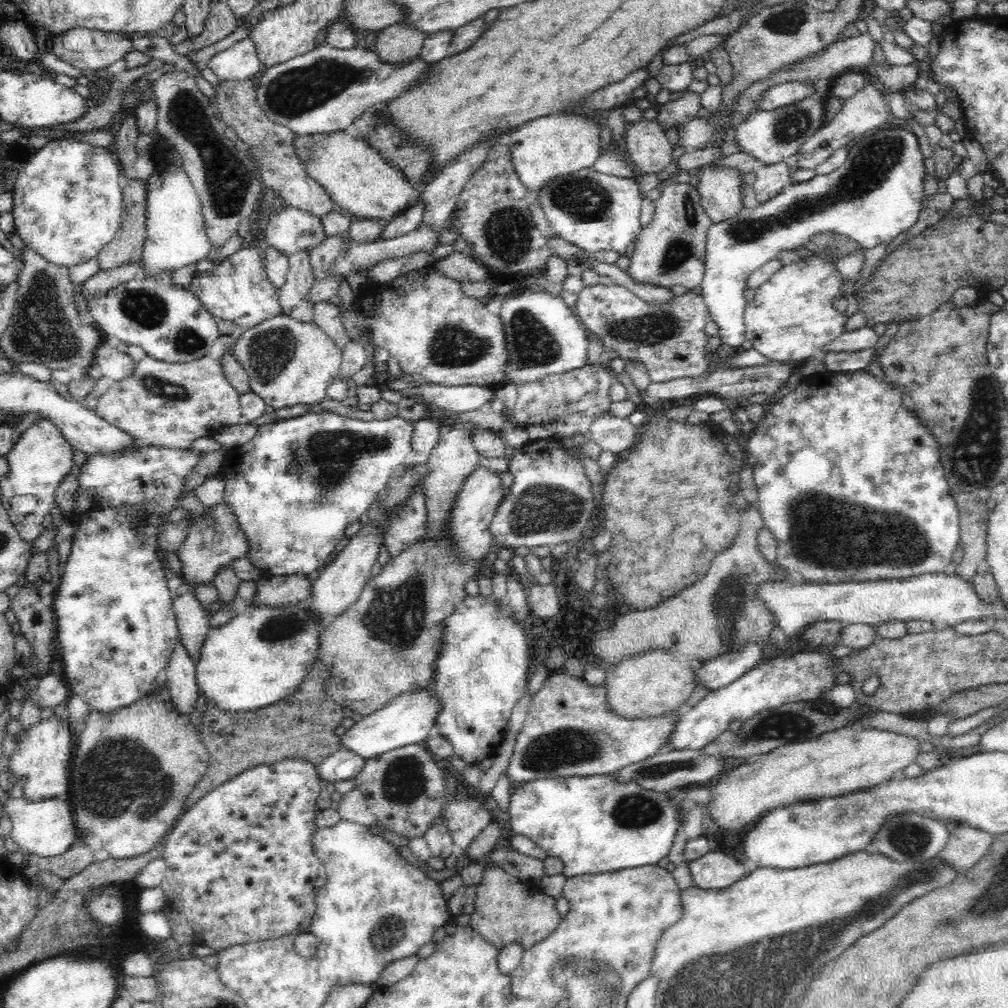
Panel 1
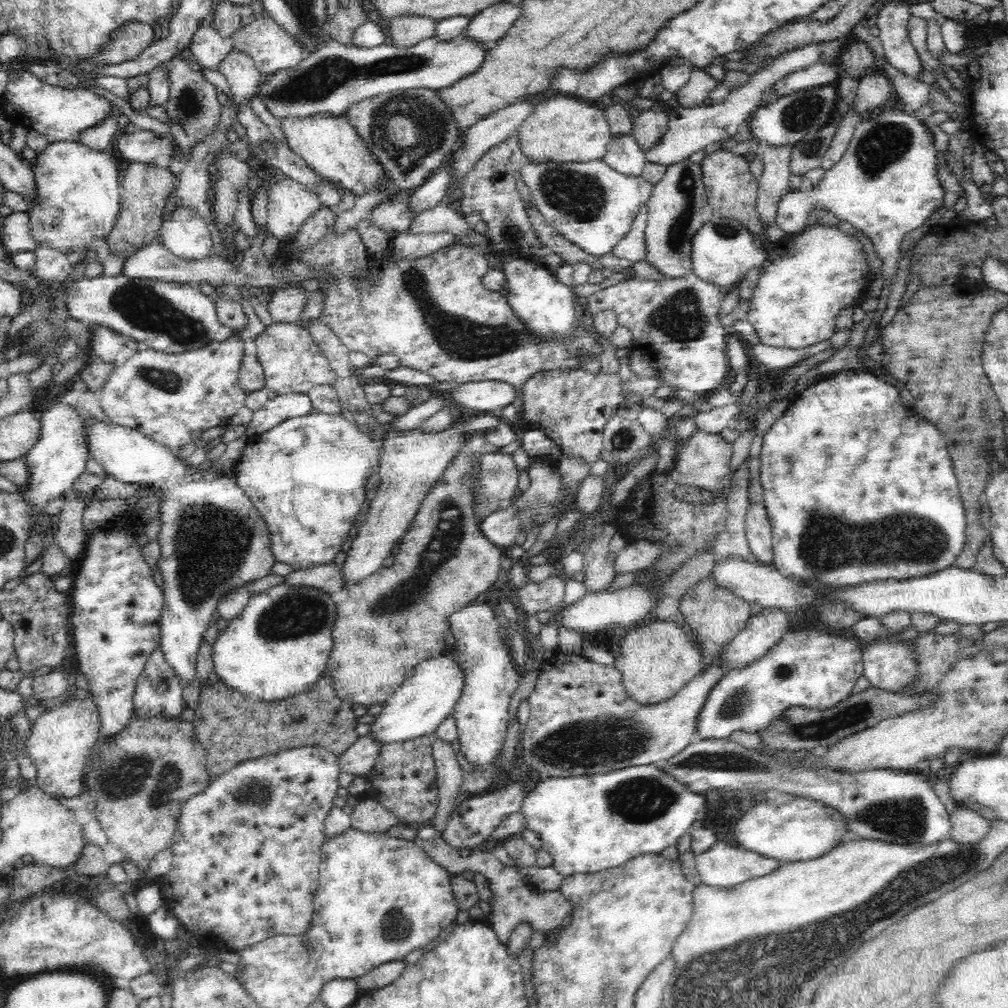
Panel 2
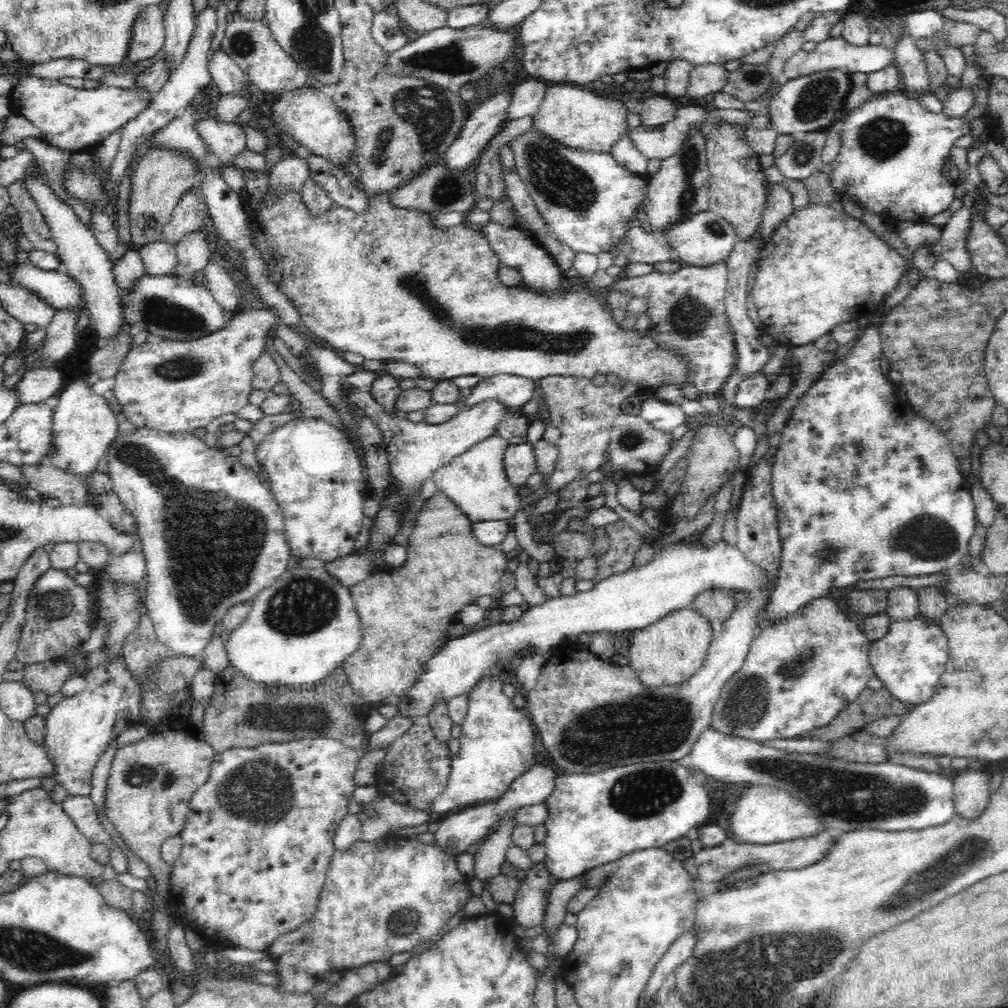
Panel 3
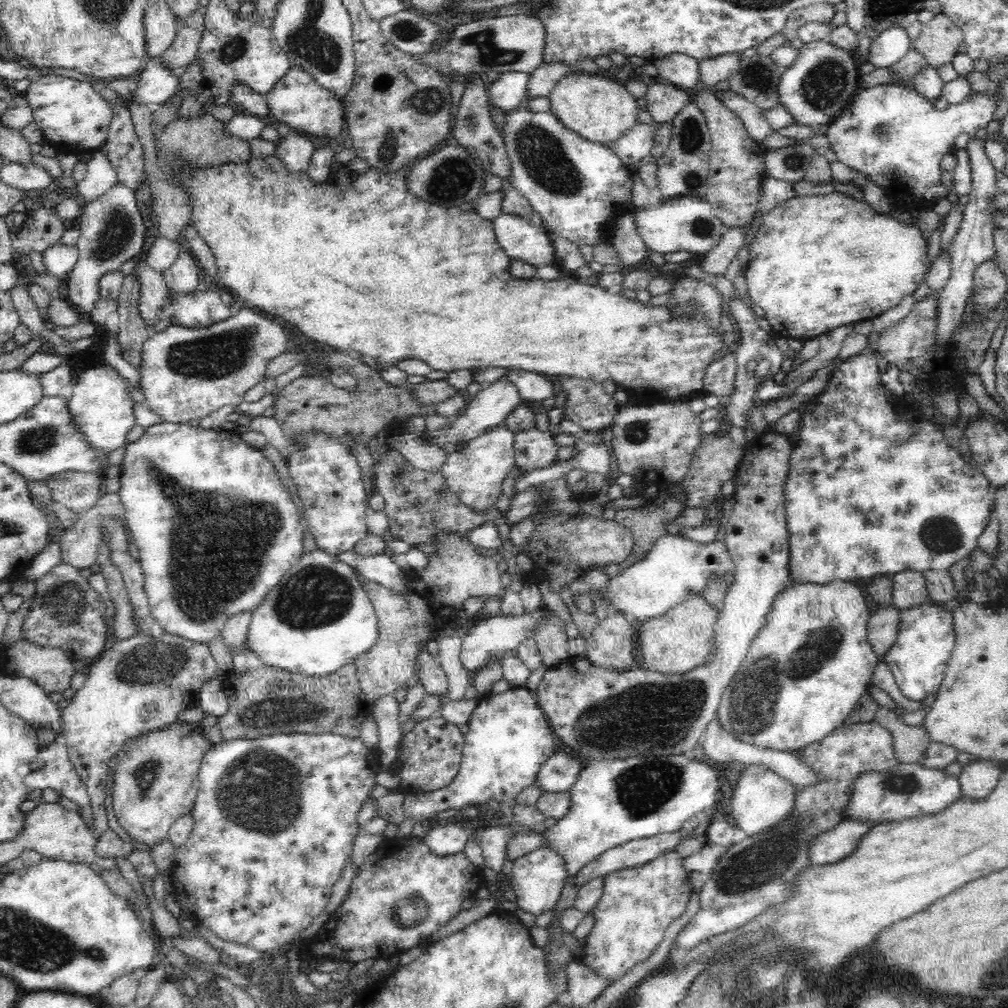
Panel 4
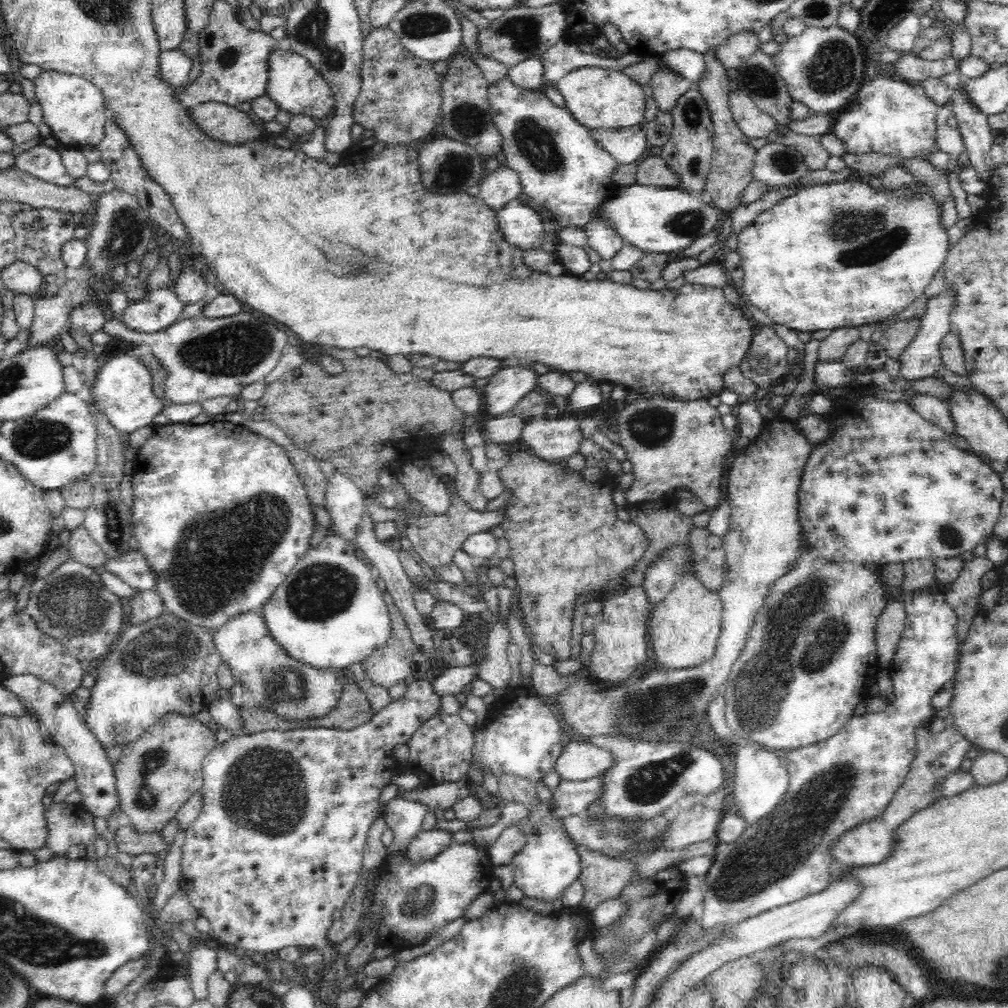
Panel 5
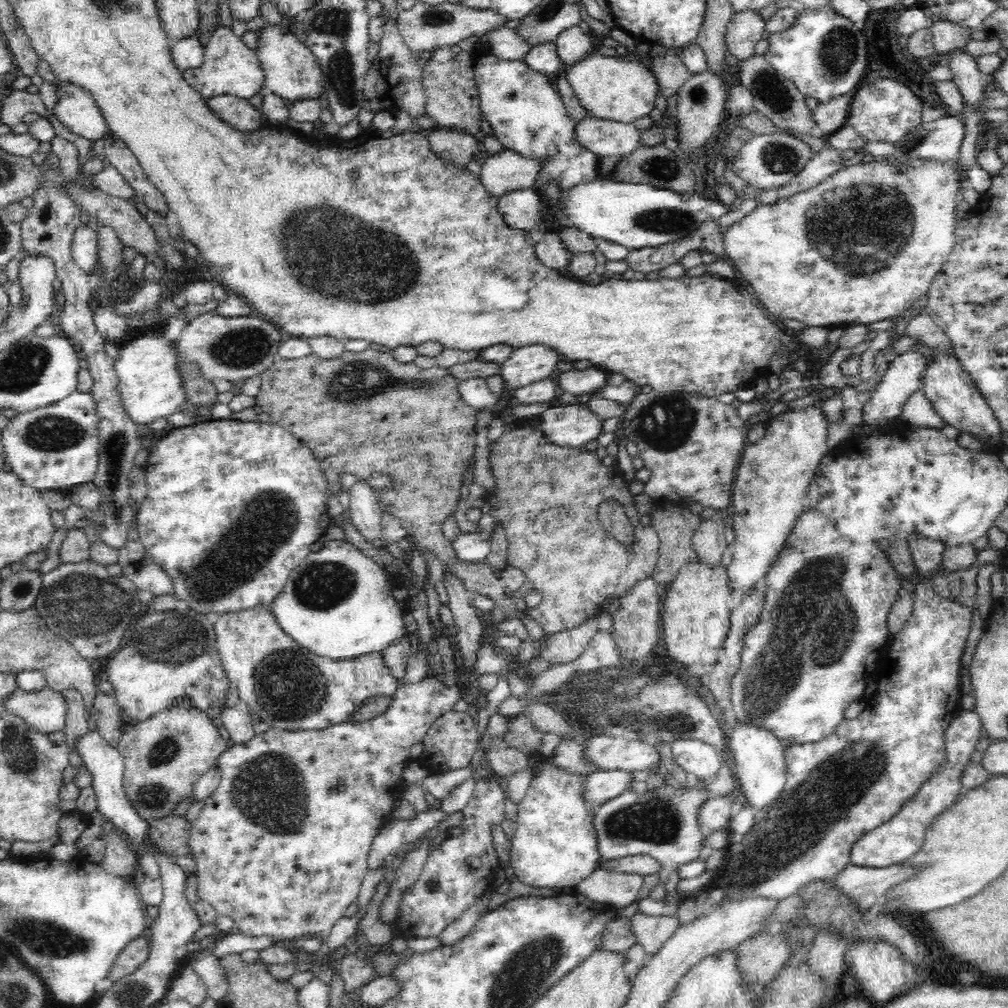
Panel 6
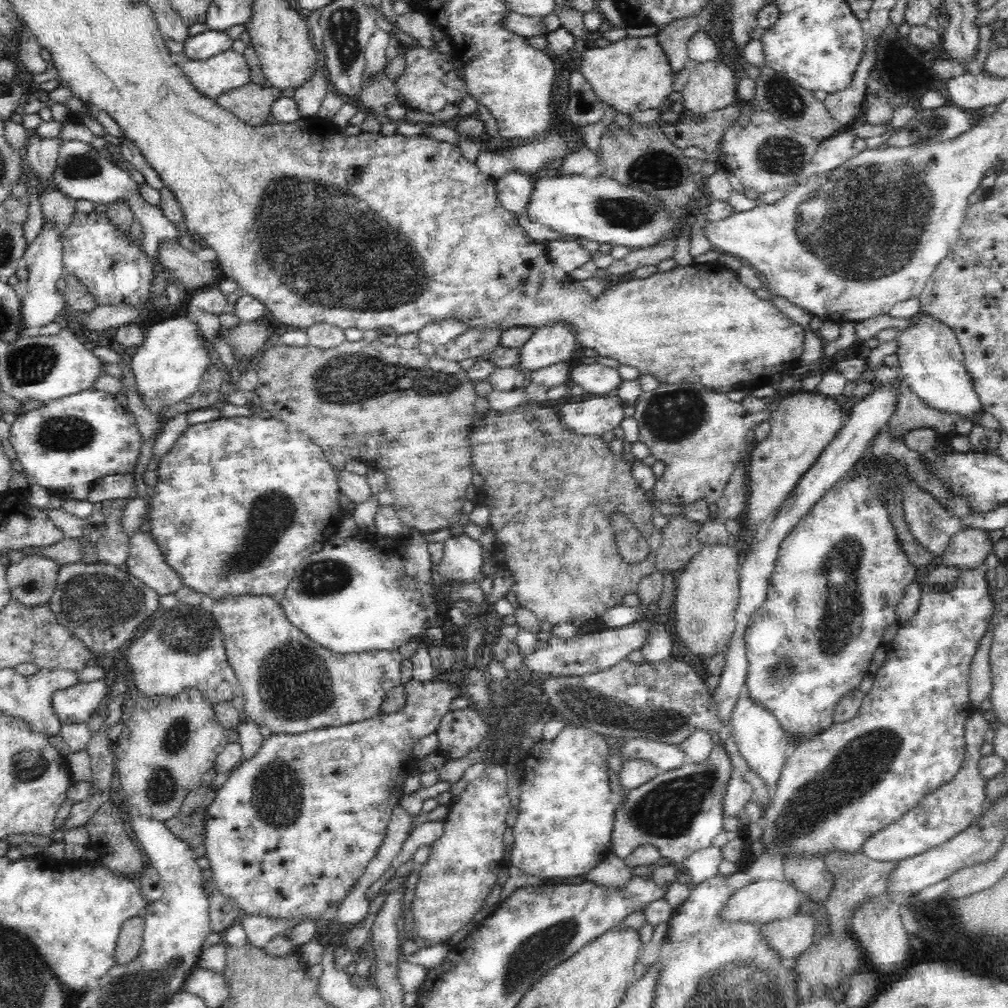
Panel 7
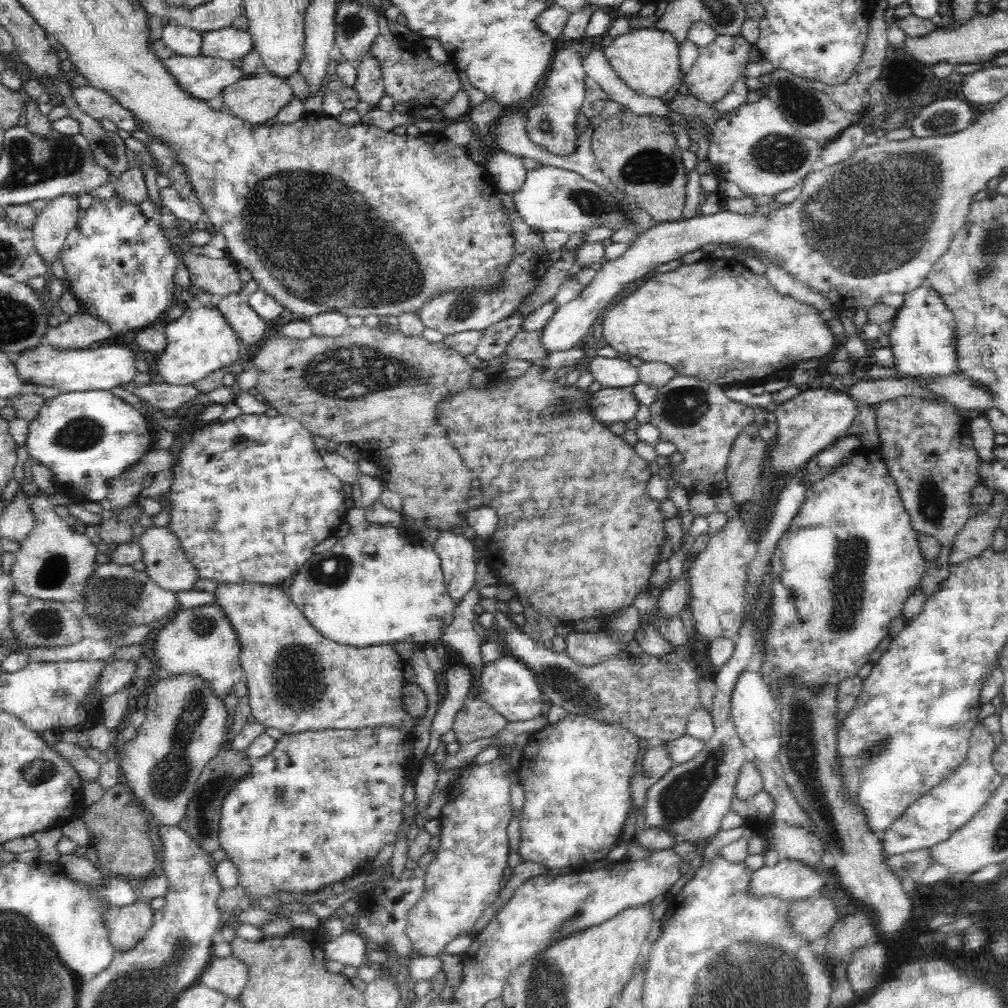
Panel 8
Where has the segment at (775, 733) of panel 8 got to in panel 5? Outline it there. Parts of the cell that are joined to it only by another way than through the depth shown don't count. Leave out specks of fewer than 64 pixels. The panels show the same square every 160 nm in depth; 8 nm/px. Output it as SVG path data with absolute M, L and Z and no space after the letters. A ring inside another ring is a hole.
M746 740L735 743L736 750L736 780L734 780L734 810L743 816L747 826L756 824L765 818L784 798L789 786L787 767L780 762L774 749L768 749L758 741Z

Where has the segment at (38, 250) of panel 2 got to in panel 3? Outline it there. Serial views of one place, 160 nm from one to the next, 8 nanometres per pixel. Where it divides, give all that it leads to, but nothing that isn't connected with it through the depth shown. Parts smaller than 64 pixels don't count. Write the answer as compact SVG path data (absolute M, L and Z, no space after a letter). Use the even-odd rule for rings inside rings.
M22 176L21 184L8 185L7 191L10 195L11 205L16 209L20 219L21 230L26 238L32 243L36 250L57 253L55 237L52 236L50 226L44 219L44 214L40 213L39 205L36 204L34 197L28 194L26 187L26 177Z

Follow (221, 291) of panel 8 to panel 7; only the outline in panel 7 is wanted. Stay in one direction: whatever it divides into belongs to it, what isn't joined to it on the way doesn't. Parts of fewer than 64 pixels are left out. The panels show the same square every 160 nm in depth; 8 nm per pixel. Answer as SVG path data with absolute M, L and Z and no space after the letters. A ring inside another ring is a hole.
M162 241L158 245L156 258L160 266L171 271L171 276L184 284L190 292L218 285L224 278L216 262L203 262L196 253L176 241Z

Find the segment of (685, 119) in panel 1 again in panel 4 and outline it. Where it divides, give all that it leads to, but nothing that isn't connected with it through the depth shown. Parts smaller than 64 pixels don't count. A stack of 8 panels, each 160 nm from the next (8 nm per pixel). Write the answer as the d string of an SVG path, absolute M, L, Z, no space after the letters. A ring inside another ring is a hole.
M740 52L736 54L720 54L706 60L699 61L700 85L712 89L721 81L729 80L739 72Z

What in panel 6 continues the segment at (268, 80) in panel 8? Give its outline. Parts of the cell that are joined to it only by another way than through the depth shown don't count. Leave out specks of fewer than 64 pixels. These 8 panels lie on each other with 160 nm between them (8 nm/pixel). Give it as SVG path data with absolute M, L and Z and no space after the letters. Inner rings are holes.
M232 95L215 96L208 99L208 107L216 117L224 122L234 125L235 128L244 132L252 132L254 129L262 128L265 123L263 114L258 112L249 98L242 98Z

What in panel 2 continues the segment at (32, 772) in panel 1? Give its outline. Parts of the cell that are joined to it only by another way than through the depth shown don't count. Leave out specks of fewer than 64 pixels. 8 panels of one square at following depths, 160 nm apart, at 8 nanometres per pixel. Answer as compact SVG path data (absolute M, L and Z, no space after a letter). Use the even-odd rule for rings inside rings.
M74 700L42 712L33 721L28 738L24 741L24 754L37 768L36 784L53 797L72 798L85 788L84 768L92 758L92 747L98 743L102 728L102 715L97 702Z

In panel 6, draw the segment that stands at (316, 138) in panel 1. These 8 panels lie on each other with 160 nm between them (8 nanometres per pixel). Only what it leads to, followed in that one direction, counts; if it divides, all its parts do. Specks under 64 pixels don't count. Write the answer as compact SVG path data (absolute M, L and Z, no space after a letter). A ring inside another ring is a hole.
M266 26L260 30L258 58L265 78L262 95L276 95L294 103L305 99L320 99L325 92L324 75L318 59L306 44L302 44L294 34L284 32L280 26Z

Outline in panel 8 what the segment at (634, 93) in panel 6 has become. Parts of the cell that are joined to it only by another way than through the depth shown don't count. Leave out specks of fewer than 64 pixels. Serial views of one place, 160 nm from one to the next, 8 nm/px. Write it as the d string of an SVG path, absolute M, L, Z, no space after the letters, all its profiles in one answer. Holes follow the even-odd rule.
M632 29L613 38L611 44L604 48L603 55L626 87L642 96L661 99L669 90L681 84L679 43L674 33L667 29Z

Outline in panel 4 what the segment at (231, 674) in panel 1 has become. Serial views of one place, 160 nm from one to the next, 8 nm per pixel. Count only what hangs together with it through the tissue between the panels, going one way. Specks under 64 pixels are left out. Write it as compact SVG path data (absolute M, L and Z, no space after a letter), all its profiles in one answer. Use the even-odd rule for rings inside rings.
M323 549L303 554L280 583L268 592L264 602L255 608L246 643L255 652L257 663L306 676L326 676L371 650L380 637L379 618L376 617L371 594L356 576L354 568L340 562L338 555L324 553Z

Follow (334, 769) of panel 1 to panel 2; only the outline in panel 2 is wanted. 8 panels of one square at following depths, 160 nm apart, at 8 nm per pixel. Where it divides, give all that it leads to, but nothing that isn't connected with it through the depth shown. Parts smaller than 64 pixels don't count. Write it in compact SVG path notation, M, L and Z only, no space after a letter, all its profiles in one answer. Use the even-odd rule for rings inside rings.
M369 734L359 737L340 755L340 767L348 774L366 777L374 768L381 746L381 742L377 742Z

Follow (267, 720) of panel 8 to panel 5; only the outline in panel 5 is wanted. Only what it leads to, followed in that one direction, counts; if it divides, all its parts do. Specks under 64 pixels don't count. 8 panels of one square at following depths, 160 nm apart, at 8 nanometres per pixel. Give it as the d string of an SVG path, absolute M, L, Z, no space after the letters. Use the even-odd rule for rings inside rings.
M254 611L245 612L226 621L214 634L213 641L216 650L222 654L223 662L230 666L233 679L240 680L246 686L246 690L252 692L252 698L260 704L260 708L276 714L277 718L285 722L300 724L304 720L318 720L324 715L331 714L338 706L345 687L350 684L346 677L348 670L353 676L356 687L367 695L374 714L391 702L388 689L371 680L366 667L360 661L347 668L320 669L294 660L275 642L271 630L264 621L264 616Z

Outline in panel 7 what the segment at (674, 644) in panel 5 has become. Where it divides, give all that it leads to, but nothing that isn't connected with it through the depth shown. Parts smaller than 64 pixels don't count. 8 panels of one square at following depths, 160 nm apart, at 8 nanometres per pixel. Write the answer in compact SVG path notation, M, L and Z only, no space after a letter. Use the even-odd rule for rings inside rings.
M731 541L714 545L704 544L697 554L692 556L685 568L676 572L676 596L674 596L673 618L671 631L678 635L680 642L700 658L716 656L729 645L729 640L735 632L735 610L739 602L740 586L736 568L739 565L739 552Z

